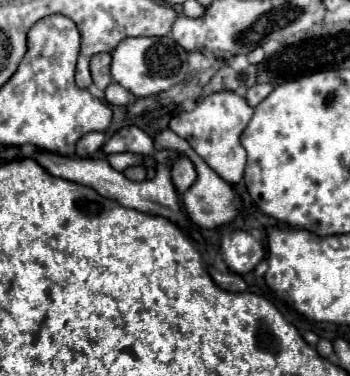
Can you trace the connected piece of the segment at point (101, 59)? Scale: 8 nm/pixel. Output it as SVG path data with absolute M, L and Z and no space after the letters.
M110 53L94 55L94 57L92 57L92 61L90 61L92 79L94 79L94 85L96 85L98 89L106 89L106 87L112 83L110 63L112 63L112 55L110 55Z

